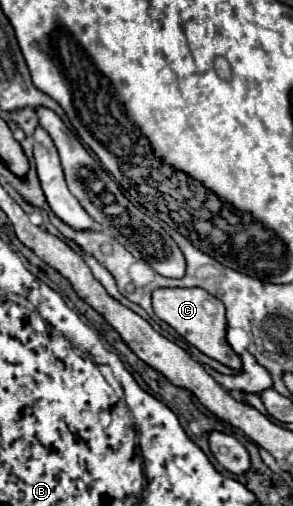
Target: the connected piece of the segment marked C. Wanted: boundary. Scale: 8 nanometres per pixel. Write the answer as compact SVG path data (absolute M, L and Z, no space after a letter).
M170 288L170 290L154 290L152 294L152 308L156 316L164 322L168 322L186 342L196 346L202 354L208 358L218 360L220 364L232 368L232 370L242 370L242 360L240 356L230 348L226 340L226 306L208 294L202 288Z

